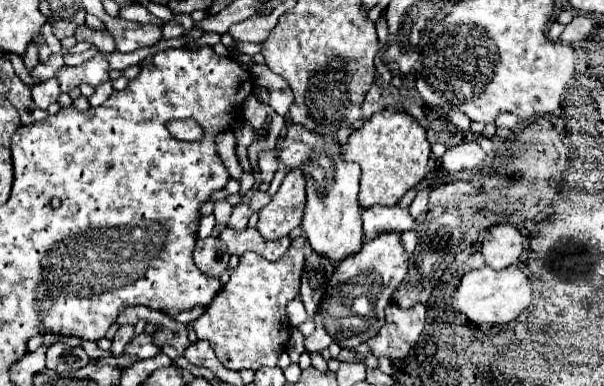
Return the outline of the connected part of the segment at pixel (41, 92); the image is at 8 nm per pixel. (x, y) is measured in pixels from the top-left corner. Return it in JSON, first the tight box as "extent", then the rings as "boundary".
{"extent":[31,79,59,109],"boundary":[[[49,79],[49,81],[43,81],[43,83],[37,83],[31,87],[31,97],[33,97],[33,103],[39,107],[39,109],[47,109],[51,103],[55,103],[59,99],[59,83],[57,79]]]}

